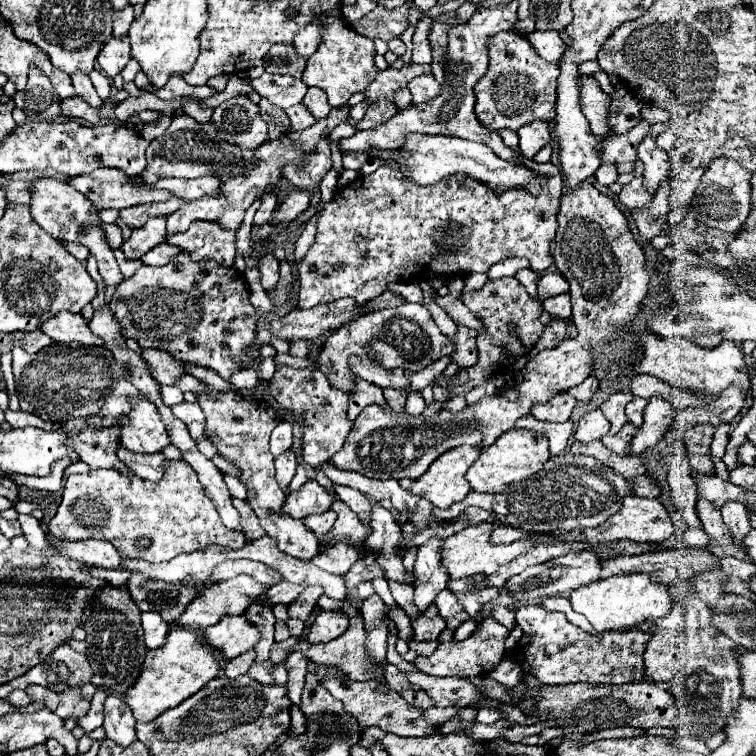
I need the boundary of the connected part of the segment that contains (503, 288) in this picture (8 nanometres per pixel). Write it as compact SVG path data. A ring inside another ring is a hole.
M516 278L486 280L486 284L480 290L464 292L462 302L470 308L470 312L476 318L480 318L484 322L486 330L478 334L480 362L474 368L467 368L455 375L455 382L458 386L450 388L452 396L465 396L473 388L484 384L488 378L492 378L492 374L496 372L494 364L498 364L498 370L500 370L500 366L504 366L504 362L506 362L502 346L506 346L508 352L512 352L512 354L528 354L524 344L536 344L544 330L544 324L540 322L540 314L542 314L540 302L530 298L528 292L524 290L524 286ZM508 320L516 320L516 326L520 328L520 340L516 340L514 336L508 336ZM480 370L488 370L488 372L480 372Z

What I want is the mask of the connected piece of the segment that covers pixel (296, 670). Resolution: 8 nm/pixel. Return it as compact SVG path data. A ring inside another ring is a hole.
M292 652L286 662L284 662L286 670L288 670L288 698L292 700L292 704L300 704L300 696L302 696L302 688L304 688L304 676L306 676L306 666L308 666L308 658L302 656L300 652Z

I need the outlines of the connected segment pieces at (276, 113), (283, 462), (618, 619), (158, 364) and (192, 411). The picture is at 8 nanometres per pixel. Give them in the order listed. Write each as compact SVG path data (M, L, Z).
M264 98L258 102L258 106L260 106L262 120L268 124L268 140L278 140L278 138L290 134L290 118L282 108L274 106L272 102L268 102Z
M288 450L288 452L284 452L282 456L276 458L276 480L278 480L282 490L286 490L290 486L294 474L296 474L296 466L298 464L296 464L294 450Z
M618 574L606 580L596 580L588 586L580 586L570 594L572 610L586 616L596 632L628 632L638 628L646 620L668 616L672 602L664 584L652 582L650 574Z
M142 348L140 356L148 364L148 368L152 368L152 376L160 384L174 384L184 374L184 362L172 358L164 350Z
M192 402L174 404L174 406L172 406L172 414L174 414L176 418L180 418L184 424L190 424L190 422L202 422L202 424L204 424L202 408L200 408L198 404L192 404Z

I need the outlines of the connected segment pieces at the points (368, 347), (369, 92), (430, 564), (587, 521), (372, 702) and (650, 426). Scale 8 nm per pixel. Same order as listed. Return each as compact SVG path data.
M402 304L398 308L384 308L378 312L370 312L350 326L344 326L328 338L322 352L318 354L318 368L324 372L334 388L350 392L354 388L352 372L348 370L348 358L372 358L384 368L404 368L410 372L418 372L428 364L436 362L442 356L452 352L452 340L444 336L434 324L430 312L422 304Z
M410 64L406 68L386 68L382 72L376 74L376 78L370 82L370 86L364 90L364 100L370 104L368 112L364 114L364 118L355 126L357 130L366 130L374 128L376 124L382 124L384 120L392 118L396 114L396 104L392 100L394 90L398 88L406 88L408 82L416 76L428 74L430 64Z
M432 538L428 544L424 544L418 550L416 566L414 566L414 576L416 582L414 586L414 606L418 614L422 614L434 600L436 596L448 588L448 574L444 574L444 566L440 564L440 540L442 538Z
M570 452L552 456L544 468L532 474L528 480L510 484L506 492L488 494L488 492L470 492L464 500L441 510L434 508L432 516L438 512L438 520L454 520L464 514L468 506L490 510L500 524L516 526L524 530L574 530L574 528L596 528L604 524L610 516L620 512L622 500L632 494L632 484L610 466L600 464L592 456L574 456Z
M326 678L322 682L324 688L328 688L328 692L340 700L346 708L348 714L356 716L362 728L370 728L370 726L378 726L386 732L398 734L398 736L424 736L430 730L436 730L434 726L426 724L424 716L422 716L422 708L408 704L398 692L394 692L390 686L386 684L378 684L374 680L368 682L354 682L350 678L344 680L336 680L336 678Z
M650 400L644 412L644 424L640 426L636 438L632 438L628 454L640 456L648 448L654 448L662 438L668 426L674 420L674 408L664 404L664 400Z

